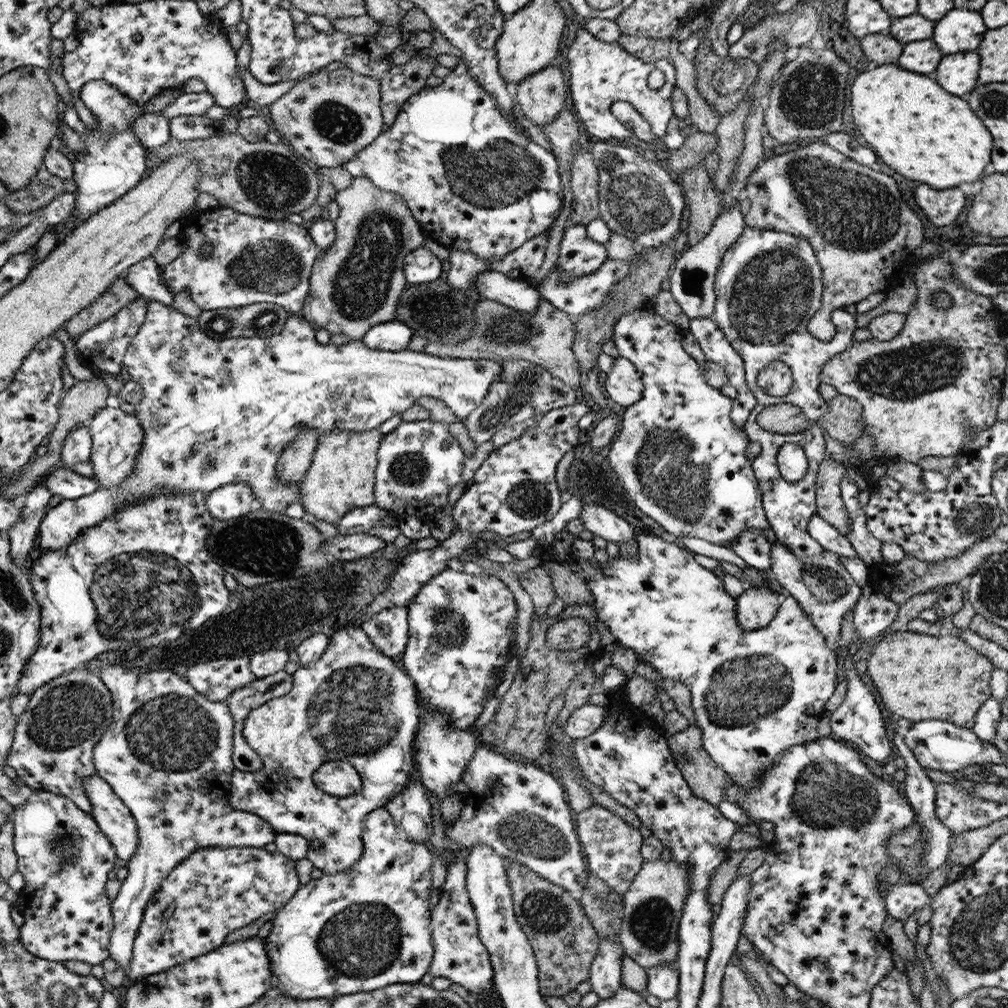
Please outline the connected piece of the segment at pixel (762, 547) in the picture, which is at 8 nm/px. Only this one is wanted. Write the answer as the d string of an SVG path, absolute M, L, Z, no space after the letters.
M746 529L732 541L730 549L736 554L746 565L766 571L772 566L770 560L771 544L767 538L758 531Z

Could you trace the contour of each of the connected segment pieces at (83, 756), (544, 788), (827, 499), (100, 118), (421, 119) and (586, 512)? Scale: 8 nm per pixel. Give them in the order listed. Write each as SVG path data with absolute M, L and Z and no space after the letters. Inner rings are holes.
M84 667L65 671L62 676L50 680L49 683L44 683L35 690L27 709L18 719L5 765L11 766L18 773L18 780L24 782L34 792L62 793L62 796L70 797L70 800L73 800L80 808L92 814L93 804L90 796L87 795L83 778L97 774L93 751L102 735L113 724L114 704L112 693L101 677L94 675L91 670L88 672L80 668Z
M483 742L478 744L472 760L468 763L462 782L468 784L470 791L465 796L466 806L446 832L446 836L452 842L452 853L462 851L466 854L474 845L487 844L497 853L508 858L509 862L516 861L521 865L526 865L552 884L565 888L580 902L578 896L585 888L589 869L572 821L571 808L567 800L563 799L562 785L550 773L546 773L540 765L524 764L519 760L508 759L504 757L504 754L493 750Z
M824 459L819 464L816 480L817 515L834 529L846 535L852 520L840 496L840 482L847 478L847 468L834 459Z
M90 80L84 84L81 99L87 110L97 116L94 129L106 135L101 138L104 143L110 141L110 135L126 131L129 124L142 115L129 96L104 80Z
M462 61L452 69L453 71L444 76L444 82L434 88L424 87L420 92L413 94L400 109L400 114L394 119L392 126L386 132L382 132L373 144L362 149L360 154L347 162L344 168L350 172L353 177L364 176L370 182L373 182L378 188L395 192L399 194L406 203L406 206L412 211L412 216L420 223L426 238L442 244L448 250L460 249L466 252L472 251L477 257L485 261L497 261L501 256L507 255L510 251L516 250L527 240L533 239L537 234L544 233L553 222L558 218L563 210L563 188L561 187L560 165L557 158L546 148L538 146L531 138L526 138L520 134L518 129L503 115L498 108L496 99L491 92L488 92L483 86L480 86L468 70L468 66Z
M583 504L579 517L584 523L585 530L602 536L608 542L620 546L631 539L636 540L638 532L624 518L606 510L600 504Z

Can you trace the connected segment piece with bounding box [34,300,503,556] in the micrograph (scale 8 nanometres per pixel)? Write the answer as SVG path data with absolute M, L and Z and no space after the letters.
M150 300L148 302L148 314L145 322L141 324L137 336L133 339L132 346L128 348L124 358L124 367L126 372L130 374L131 379L143 388L143 396L135 405L137 419L141 422L143 428L143 446L137 454L137 462L135 462L135 470L133 474L124 481L124 485L114 489L98 489L87 496L66 500L58 504L54 508L49 508L39 527L39 535L36 538L34 556L48 554L49 551L56 552L60 548L72 546L74 540L80 539L86 528L97 527L104 520L110 520L110 516L114 516L116 512L120 512L124 506L130 504L142 504L148 502L148 498L154 496L154 492L162 492L166 490L168 494L172 492L180 492L182 494L202 494L208 495L210 492L217 491L228 484L248 484L254 492L256 506L266 512L274 512L274 514L285 514L286 508L294 502L302 502L302 494L300 494L300 486L296 482L284 482L278 479L277 463L280 457L286 451L287 446L291 442L295 442L295 438L301 434L303 428L317 428L320 436L331 430L372 430L379 428L382 422L390 420L396 414L402 414L405 410L418 403L422 397L432 397L443 400L450 410L455 412L459 420L464 420L473 412L478 405L482 404L484 397L489 393L491 384L497 380L497 376L503 372L503 366L493 360L486 359L461 359L461 358L442 358L426 354L424 351L412 351L410 349L400 352L390 352L382 349L371 349L364 344L362 340L346 342L342 345L322 344L317 340L316 330L305 319L302 314L290 314L288 320L284 323L283 330L271 337L238 337L226 340L212 340L205 332L201 331L197 318L188 317L180 311L174 309L170 305L162 304L160 301Z

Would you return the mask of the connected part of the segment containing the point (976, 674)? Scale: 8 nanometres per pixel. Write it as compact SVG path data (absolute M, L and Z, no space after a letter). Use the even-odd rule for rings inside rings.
M901 632L886 634L872 646L872 656L867 662L868 676L872 678L878 694L882 696L886 710L896 716L914 720L913 723L936 719L971 729L976 712L991 695L989 684L991 672L995 669L992 661L970 648L960 637L945 632L938 636L906 635Z

